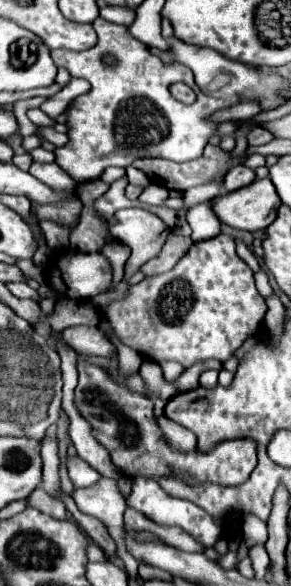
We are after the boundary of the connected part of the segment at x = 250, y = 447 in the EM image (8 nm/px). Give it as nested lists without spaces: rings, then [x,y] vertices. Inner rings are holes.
[[[82,356],[78,358],[78,386],[74,390],[74,404],[78,412],[88,420],[92,426],[94,438],[106,446],[110,452],[110,458],[116,466],[126,470],[126,476],[134,478],[138,474],[158,480],[158,476],[174,474],[184,478],[186,482],[214,482],[222,486],[238,486],[248,480],[250,472],[256,466],[256,442],[248,438],[238,440],[226,440],[216,444],[210,452],[202,454],[194,450],[194,454],[182,454],[170,450],[170,446],[164,442],[156,418],[154,418],[154,402],[148,396],[142,396],[138,392],[132,392],[124,386],[114,384],[108,374],[92,364],[86,362]]]

